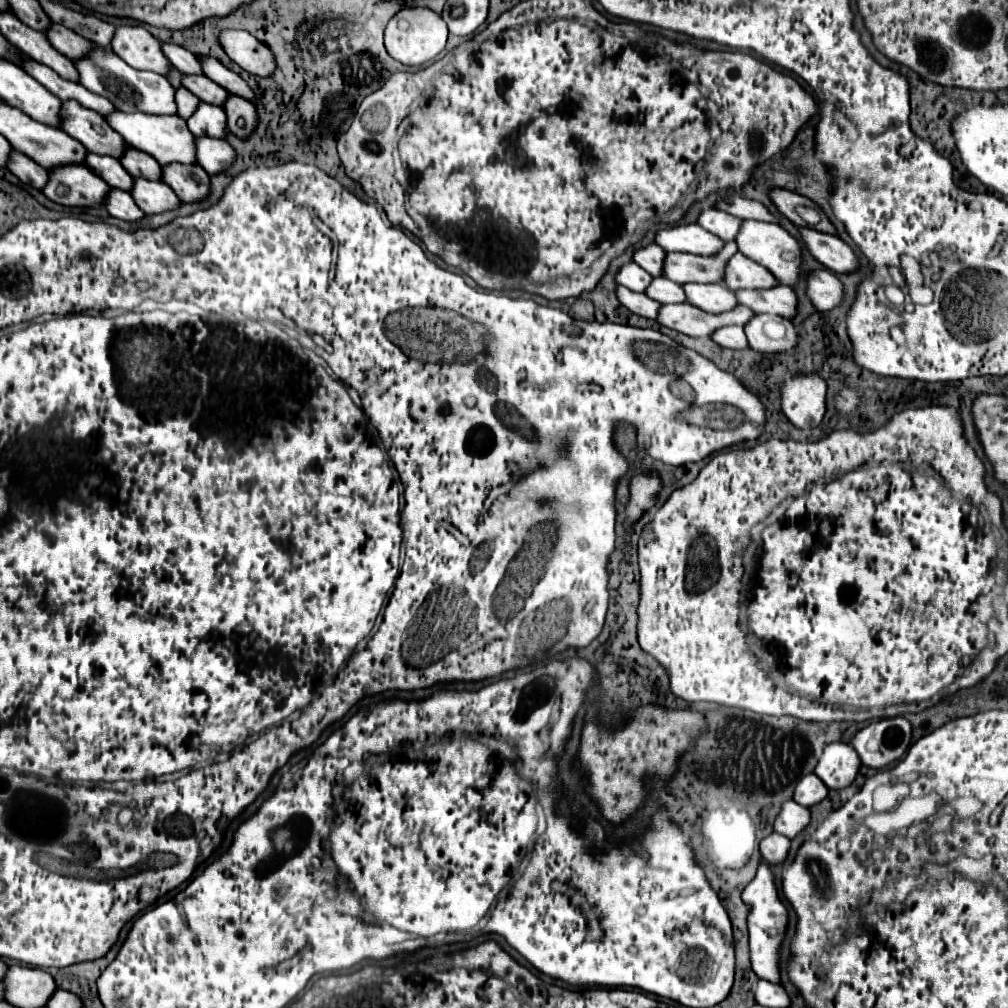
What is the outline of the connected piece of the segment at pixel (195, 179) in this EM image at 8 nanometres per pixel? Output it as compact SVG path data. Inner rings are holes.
M168 164L162 168L162 180L178 194L186 204L202 202L210 194L210 176L196 164Z

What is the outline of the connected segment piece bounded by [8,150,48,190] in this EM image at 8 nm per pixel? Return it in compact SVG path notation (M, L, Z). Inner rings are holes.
M12 152L10 154L10 164L8 164L10 172L14 176L18 176L24 184L30 184L36 190L44 188L44 182L48 182L48 170L44 170L42 166L38 166L34 160L30 160L28 156L24 156L22 152Z

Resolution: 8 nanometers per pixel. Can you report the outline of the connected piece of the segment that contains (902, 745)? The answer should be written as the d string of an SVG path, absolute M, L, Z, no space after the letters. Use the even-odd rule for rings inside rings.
M886 718L862 728L852 746L860 754L860 760L868 768L884 768L894 760L900 760L910 748L912 726L906 718Z

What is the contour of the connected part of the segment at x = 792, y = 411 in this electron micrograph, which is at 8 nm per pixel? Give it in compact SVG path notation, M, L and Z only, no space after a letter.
M818 374L786 380L782 386L782 410L796 428L816 428L826 412L826 382Z

